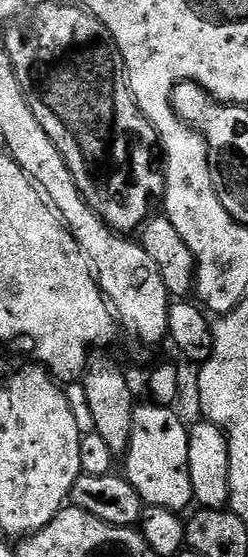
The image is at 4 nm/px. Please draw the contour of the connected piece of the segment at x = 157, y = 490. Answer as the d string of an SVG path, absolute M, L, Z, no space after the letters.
M155 402L147 403L137 403L134 410L132 438L126 453L128 462L123 471L134 486L134 490L138 490L138 494L144 499L145 505L166 506L170 510L183 513L184 508L191 509L194 504L188 463L189 425L180 421L175 407Z

